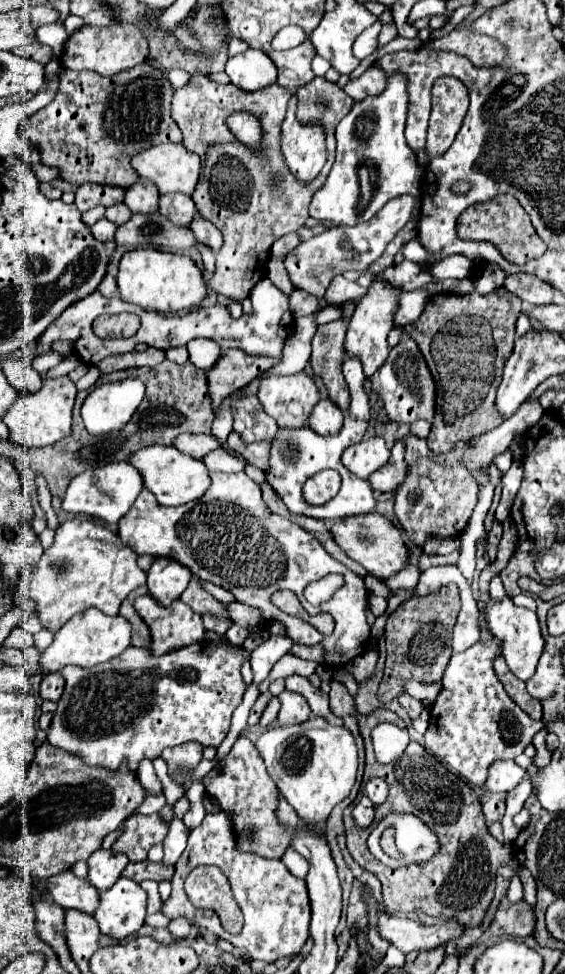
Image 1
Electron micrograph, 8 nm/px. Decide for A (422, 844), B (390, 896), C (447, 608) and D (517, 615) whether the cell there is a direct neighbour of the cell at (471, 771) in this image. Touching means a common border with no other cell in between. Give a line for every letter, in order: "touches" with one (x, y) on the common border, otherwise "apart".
A: apart
B: touches (436, 759)
C: touches (446, 666)
D: touches (501, 642)

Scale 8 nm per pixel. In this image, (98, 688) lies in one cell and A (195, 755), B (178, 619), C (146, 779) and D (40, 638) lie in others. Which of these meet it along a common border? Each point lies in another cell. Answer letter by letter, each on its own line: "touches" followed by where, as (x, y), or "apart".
A: touches (181, 743)
B: touches (173, 650)
C: touches (141, 761)
D: apart

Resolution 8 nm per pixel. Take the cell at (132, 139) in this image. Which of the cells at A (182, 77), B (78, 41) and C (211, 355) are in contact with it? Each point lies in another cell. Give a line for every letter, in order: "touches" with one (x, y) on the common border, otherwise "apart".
A: touches (169, 81)
B: touches (102, 74)
C: apart

